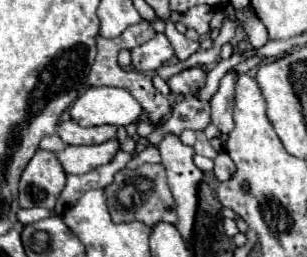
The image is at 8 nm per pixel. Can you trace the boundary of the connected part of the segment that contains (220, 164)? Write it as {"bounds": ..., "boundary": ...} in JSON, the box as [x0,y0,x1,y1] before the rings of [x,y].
{"bounds":[213,152,237,182],"boundary":[[[221,152],[221,154],[215,158],[215,170],[213,170],[213,172],[215,172],[215,176],[217,176],[219,182],[229,180],[235,170],[237,170],[237,168],[235,168],[235,164],[233,164],[233,160],[231,160],[231,156],[229,156],[227,152]]]}

